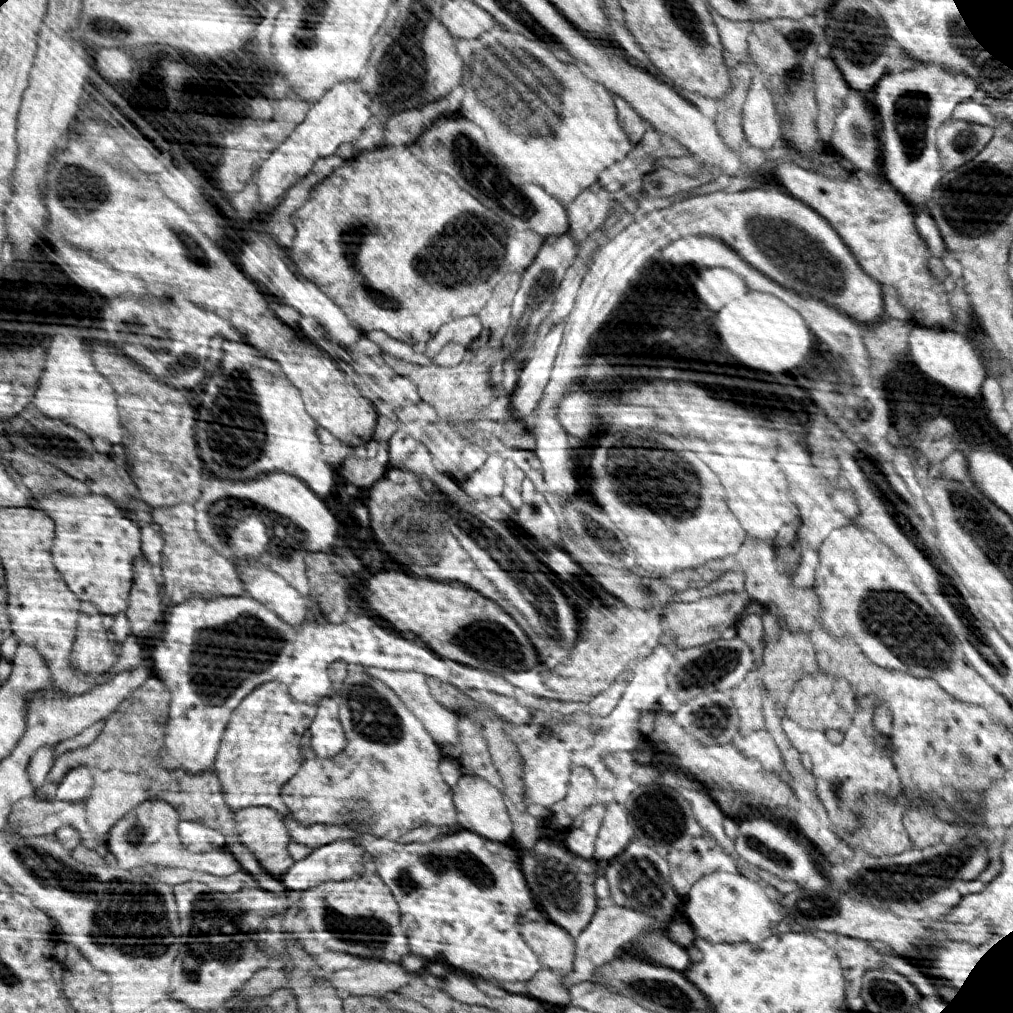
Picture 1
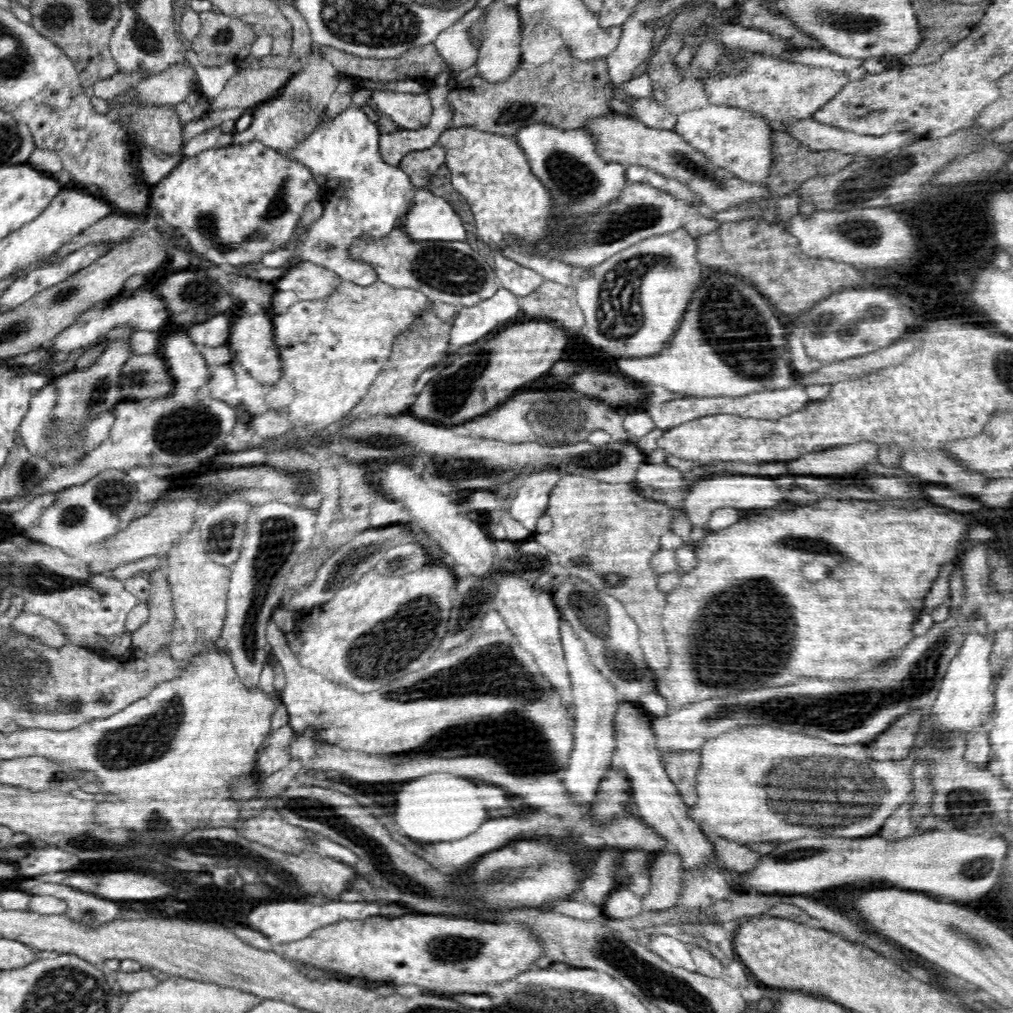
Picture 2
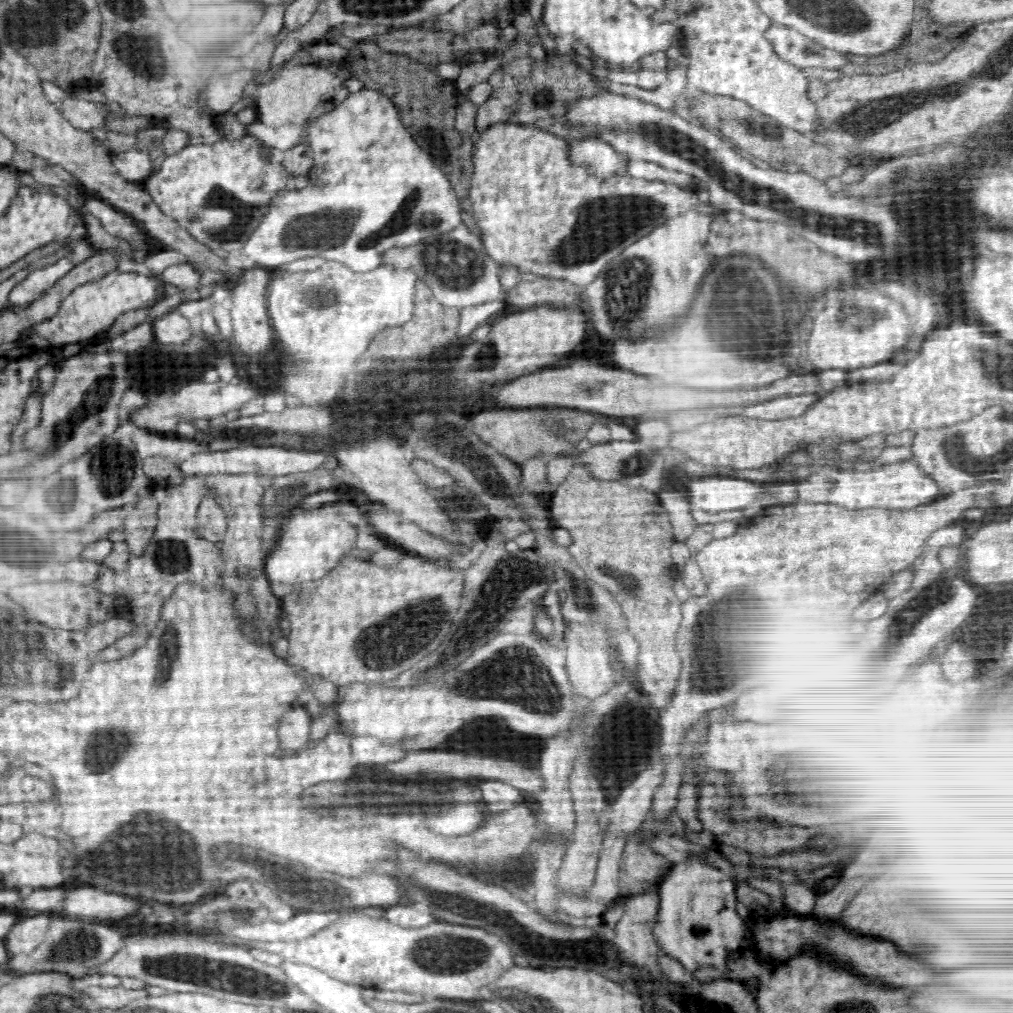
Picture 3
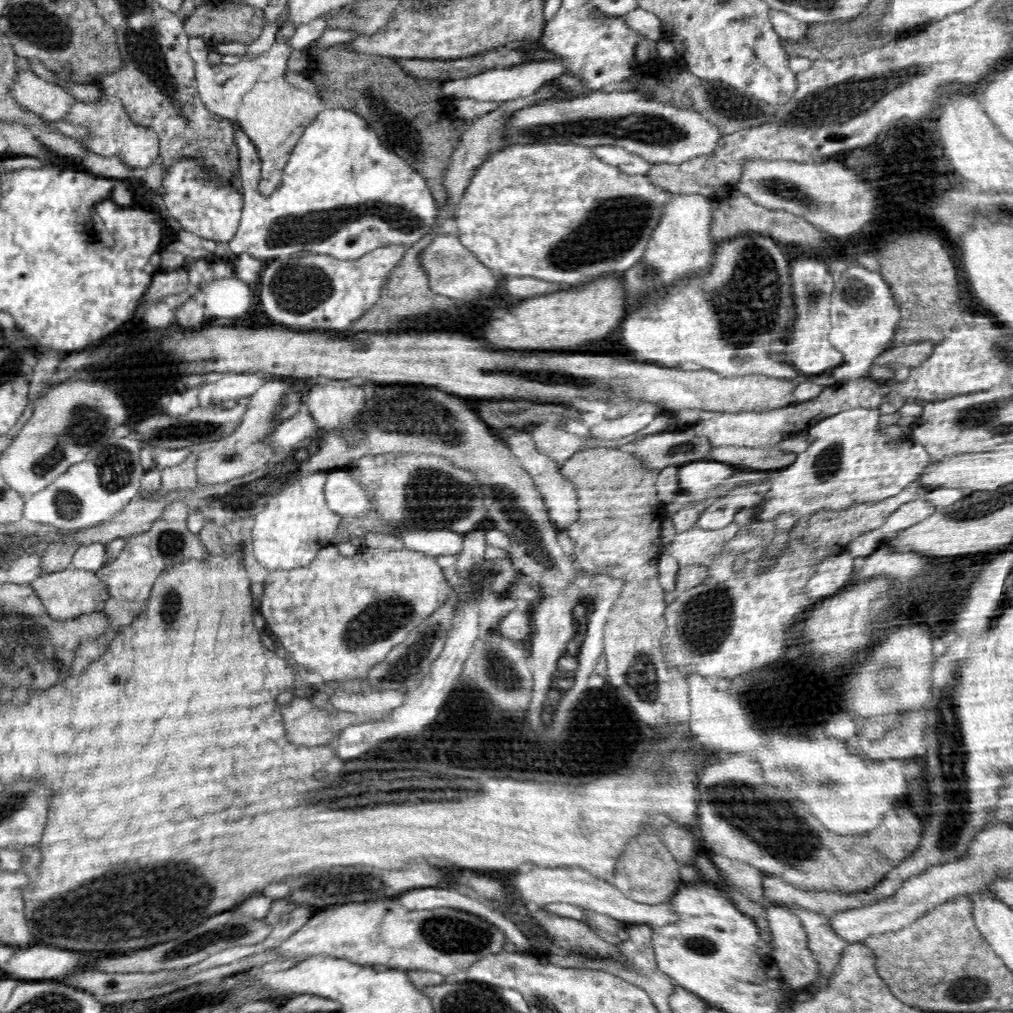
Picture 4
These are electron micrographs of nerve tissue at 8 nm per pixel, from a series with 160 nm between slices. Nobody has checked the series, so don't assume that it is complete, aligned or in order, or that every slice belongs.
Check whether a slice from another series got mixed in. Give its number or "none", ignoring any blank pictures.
none

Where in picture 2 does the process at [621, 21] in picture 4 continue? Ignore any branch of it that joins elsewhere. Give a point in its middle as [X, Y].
[562, 9]

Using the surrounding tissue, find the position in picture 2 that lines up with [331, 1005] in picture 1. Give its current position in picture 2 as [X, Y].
[258, 36]

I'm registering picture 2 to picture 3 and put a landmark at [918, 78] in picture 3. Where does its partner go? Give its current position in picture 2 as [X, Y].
[910, 71]

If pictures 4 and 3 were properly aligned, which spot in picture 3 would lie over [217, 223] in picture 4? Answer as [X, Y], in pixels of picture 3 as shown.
[227, 220]

